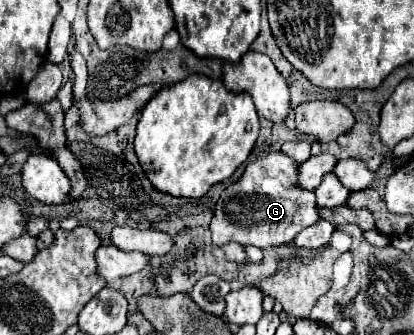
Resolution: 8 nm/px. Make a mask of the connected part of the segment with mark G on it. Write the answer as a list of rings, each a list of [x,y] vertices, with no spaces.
[[[269,152],[261,158],[257,158],[255,162],[247,164],[243,176],[231,184],[221,198],[217,200],[217,208],[215,208],[215,216],[211,220],[211,240],[217,246],[229,244],[229,242],[237,242],[241,246],[257,246],[257,248],[271,248],[271,246],[283,246],[283,244],[291,244],[295,234],[301,232],[303,228],[315,224],[321,220],[319,214],[319,206],[317,206],[317,198],[313,190],[303,190],[299,188],[299,162],[287,158],[283,152]]]

